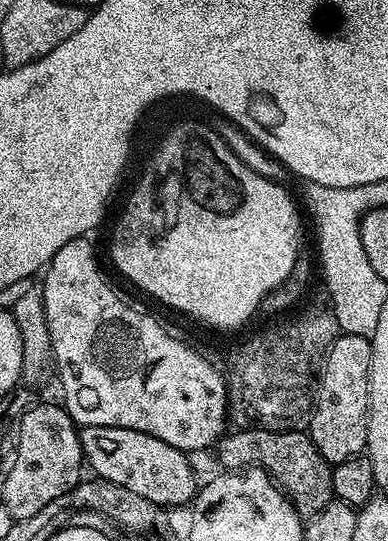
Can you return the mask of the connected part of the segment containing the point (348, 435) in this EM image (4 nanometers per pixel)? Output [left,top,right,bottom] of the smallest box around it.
[309,334,371,466]

